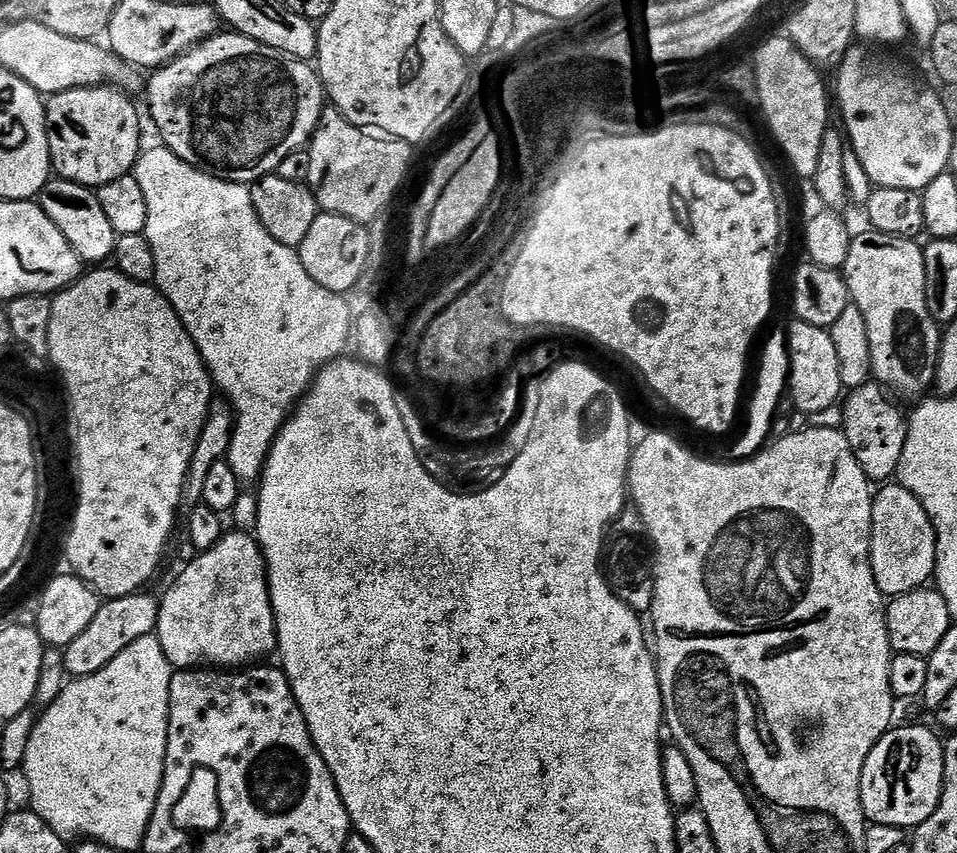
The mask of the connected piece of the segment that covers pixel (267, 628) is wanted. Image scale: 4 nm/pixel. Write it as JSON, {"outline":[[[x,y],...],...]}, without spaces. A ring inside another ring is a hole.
{"outline":[[[231,530],[219,537],[216,545],[212,549],[193,555],[193,560],[185,566],[180,572],[180,577],[173,582],[168,588],[168,593],[162,596],[160,600],[160,613],[158,614],[158,622],[156,623],[155,636],[160,639],[162,650],[166,654],[168,661],[172,663],[173,669],[176,670],[196,670],[201,666],[211,666],[216,670],[232,670],[237,666],[252,666],[263,656],[268,656],[277,651],[276,646],[276,619],[274,618],[274,610],[270,602],[270,594],[268,593],[268,565],[264,562],[264,552],[260,548],[260,541],[255,535],[239,530]]]}

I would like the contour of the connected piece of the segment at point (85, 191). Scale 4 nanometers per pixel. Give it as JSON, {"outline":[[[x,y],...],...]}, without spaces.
{"outline":[[[52,178],[41,190],[38,203],[50,222],[54,222],[58,230],[62,230],[66,242],[70,242],[70,246],[80,255],[85,265],[100,266],[113,259],[118,237],[114,226],[110,226],[110,221],[106,219],[99,195],[93,189],[78,182]]]}

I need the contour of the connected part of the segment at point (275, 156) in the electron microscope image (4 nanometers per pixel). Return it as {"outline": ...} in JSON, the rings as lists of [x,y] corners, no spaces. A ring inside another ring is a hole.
{"outline":[[[231,30],[211,36],[149,76],[148,108],[164,139],[163,147],[178,154],[182,162],[235,184],[251,186],[263,176],[273,175],[279,164],[311,141],[326,107],[324,84],[309,61],[287,56]]]}

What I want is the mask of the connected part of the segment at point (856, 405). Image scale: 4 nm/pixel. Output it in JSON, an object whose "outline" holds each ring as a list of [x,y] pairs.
{"outline":[[[875,382],[851,389],[842,400],[844,437],[846,442],[850,442],[850,450],[854,450],[854,458],[858,458],[858,466],[862,466],[862,470],[872,482],[891,481],[900,471],[900,459],[902,450],[906,446],[908,422],[906,412],[903,412],[895,402],[897,403],[881,385]]]}

